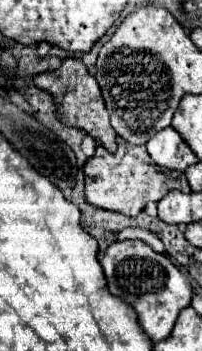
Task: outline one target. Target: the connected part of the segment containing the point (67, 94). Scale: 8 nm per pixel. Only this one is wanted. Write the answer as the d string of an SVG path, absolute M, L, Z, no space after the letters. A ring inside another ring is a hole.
M67 57L59 69L55 71L45 71L35 75L35 85L49 91L55 97L57 109L59 109L59 117L65 125L71 127L79 127L85 133L93 135L101 145L105 145L105 149L109 151L117 151L117 133L109 123L109 113L105 109L103 97L101 97L101 89L95 81L95 77L87 71L87 67L83 65L81 59L77 57Z

